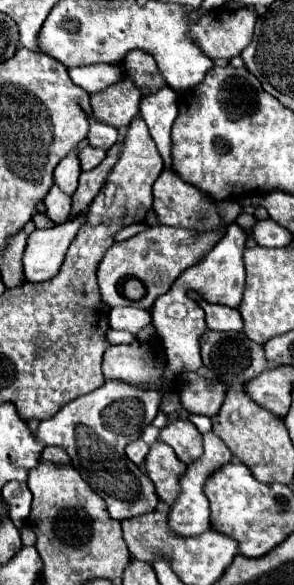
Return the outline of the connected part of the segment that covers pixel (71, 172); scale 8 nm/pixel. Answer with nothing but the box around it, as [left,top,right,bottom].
[54,149,80,195]

